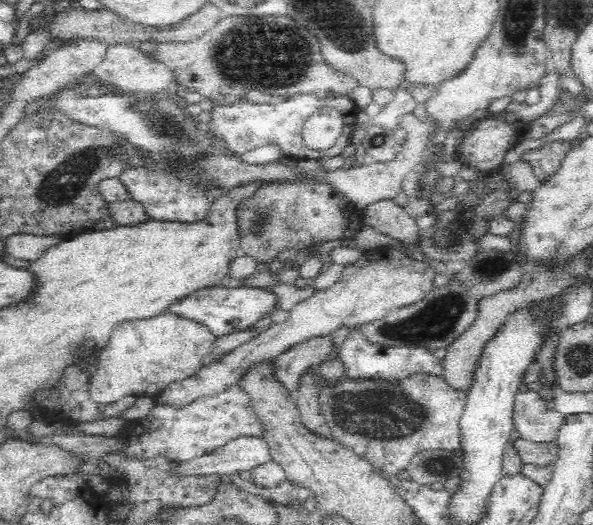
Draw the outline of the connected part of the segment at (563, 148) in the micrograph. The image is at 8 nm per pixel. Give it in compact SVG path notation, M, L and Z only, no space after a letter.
M553 141L538 150L525 152L522 160L533 167L535 174L541 181L549 180L559 170L561 162L571 146L572 142Z

